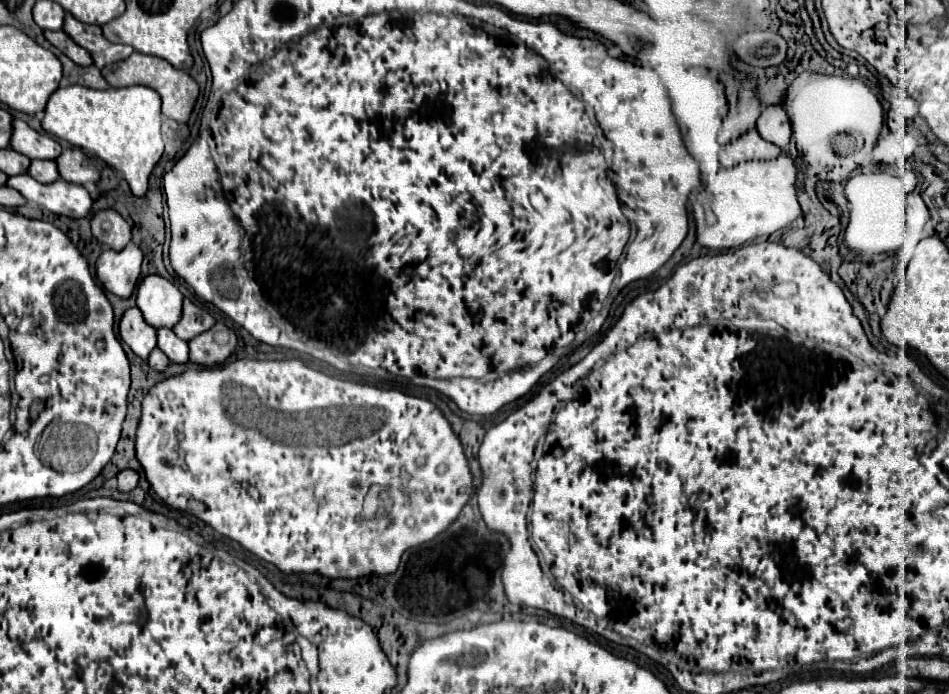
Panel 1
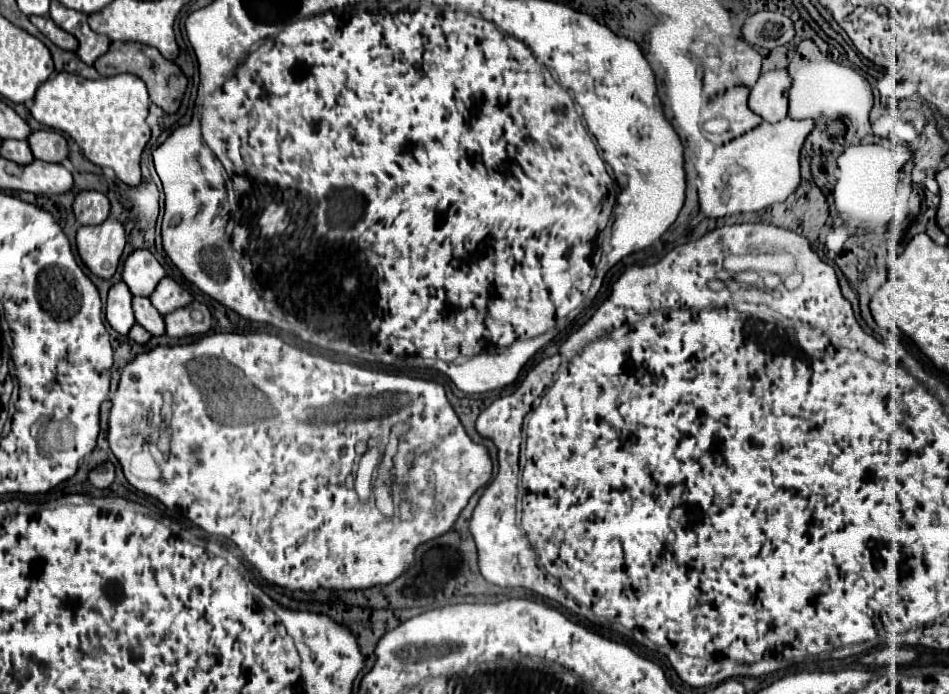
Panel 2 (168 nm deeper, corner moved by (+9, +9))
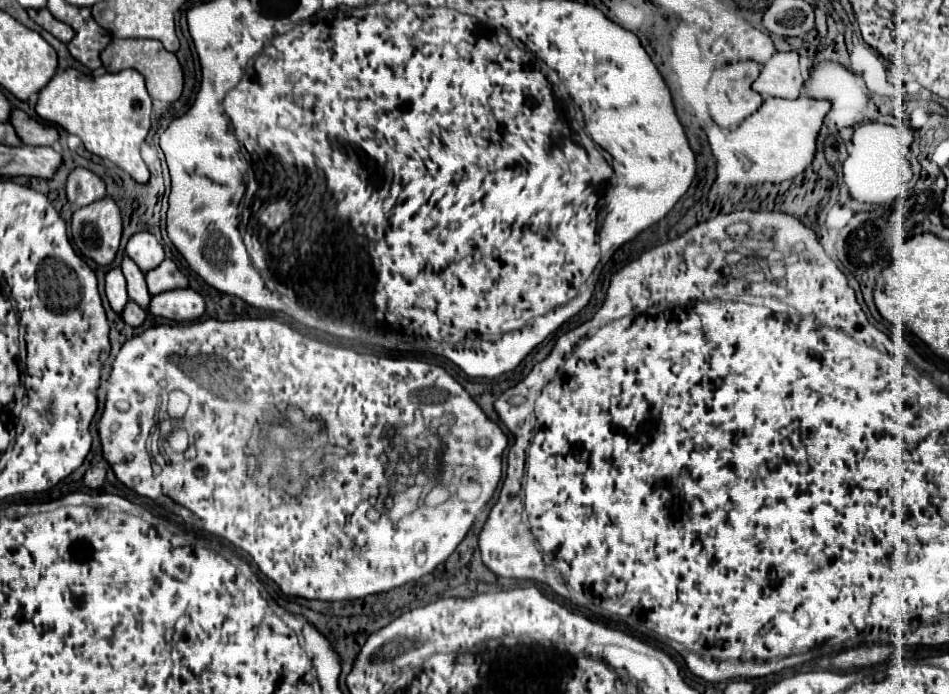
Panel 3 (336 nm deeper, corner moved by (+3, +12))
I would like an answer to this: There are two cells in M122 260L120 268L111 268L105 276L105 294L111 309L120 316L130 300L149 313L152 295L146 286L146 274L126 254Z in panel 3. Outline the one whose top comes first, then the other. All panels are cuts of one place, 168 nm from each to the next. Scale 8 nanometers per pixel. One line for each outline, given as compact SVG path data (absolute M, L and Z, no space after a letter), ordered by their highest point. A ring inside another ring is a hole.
M126 254L122 260L120 269L122 269L122 275L125 276L129 300L137 303L137 306L149 313L152 295L146 286L146 274L142 273L141 268L137 267L137 264Z
M115 267L110 269L105 276L105 294L111 305L111 309L120 316L125 310L125 304L129 301L125 276L122 275L122 269Z

